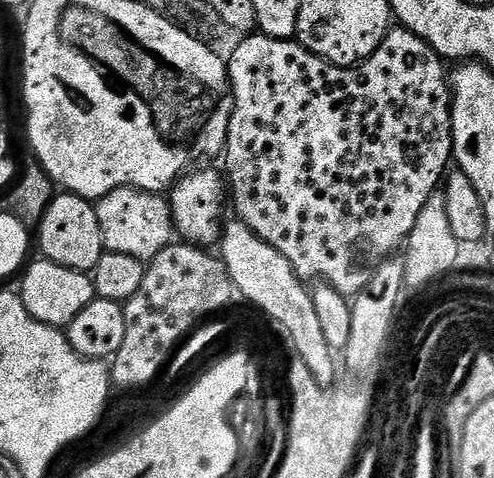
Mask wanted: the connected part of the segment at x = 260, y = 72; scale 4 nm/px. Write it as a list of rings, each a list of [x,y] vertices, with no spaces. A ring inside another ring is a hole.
[[[401,26],[391,27],[378,49],[367,60],[353,66],[328,64],[294,40],[277,40],[271,36],[247,34],[238,41],[240,42],[235,46],[234,53],[228,56],[234,109],[228,122],[224,153],[224,176],[228,181],[232,208],[234,204],[235,210],[238,211],[235,212],[237,219],[246,224],[248,230],[258,235],[268,246],[275,247],[294,268],[295,275],[303,281],[318,279],[318,282],[334,288],[341,296],[353,298],[364,290],[383,260],[391,259],[403,247],[410,236],[412,226],[416,224],[416,218],[420,216],[420,210],[424,208],[424,202],[435,195],[451,167],[454,139],[450,121],[452,97],[447,65],[442,57],[432,50],[432,46],[425,44],[415,32],[409,32]]]

